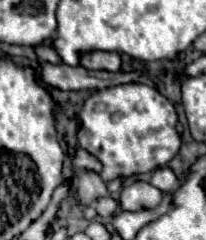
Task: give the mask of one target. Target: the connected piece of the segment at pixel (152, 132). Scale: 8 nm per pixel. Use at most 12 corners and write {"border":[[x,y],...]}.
{"border":[[130,82],[84,100],[76,140],[104,182],[180,150],[174,106]]}

